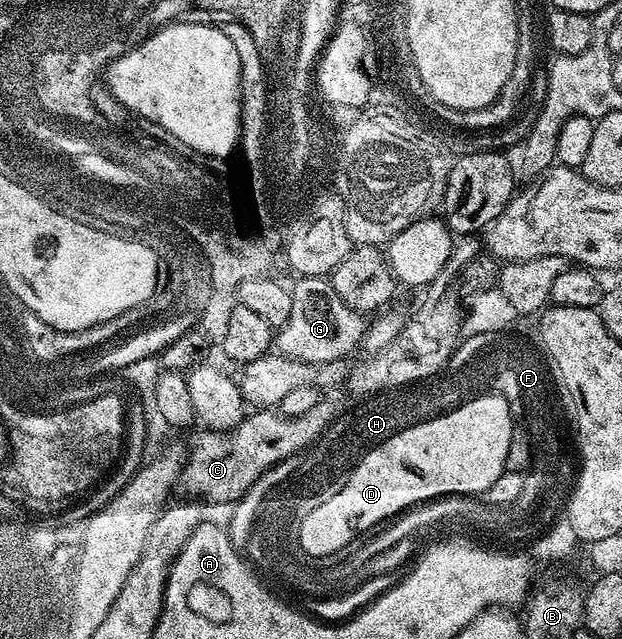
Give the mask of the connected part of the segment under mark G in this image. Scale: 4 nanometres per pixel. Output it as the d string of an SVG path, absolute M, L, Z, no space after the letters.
M302 278L293 282L290 290L290 317L274 337L279 354L298 362L335 363L344 354L359 348L362 335L368 332L369 320L342 301L327 278Z

